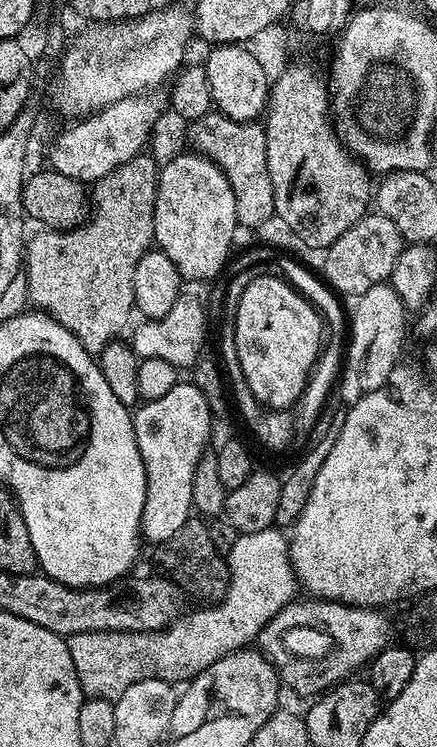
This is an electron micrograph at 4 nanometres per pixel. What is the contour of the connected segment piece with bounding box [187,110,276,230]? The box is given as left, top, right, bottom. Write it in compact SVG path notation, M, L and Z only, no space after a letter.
M219 110L208 112L187 125L187 143L208 160L213 160L226 174L236 199L236 223L241 229L256 230L276 210L274 186L266 164L266 134L260 122L231 120Z

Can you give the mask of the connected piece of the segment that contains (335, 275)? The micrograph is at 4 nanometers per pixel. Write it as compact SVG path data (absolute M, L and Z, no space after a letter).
M379 214L364 216L342 238L338 238L326 254L326 262L322 271L323 279L329 288L341 297L360 297L372 286L385 283L394 270L394 262L398 262L400 252L406 247L406 242L398 234L398 226L390 222L390 218Z

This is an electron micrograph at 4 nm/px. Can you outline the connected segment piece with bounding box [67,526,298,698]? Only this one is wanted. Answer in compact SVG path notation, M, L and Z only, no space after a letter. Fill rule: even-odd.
M273 526L266 530L258 530L257 532L241 532L235 537L237 540L233 542L232 549L226 552L226 559L230 569L230 579L228 582L227 597L215 606L208 606L205 612L196 612L193 616L185 615L176 621L175 624L169 624L167 628L158 632L83 632L82 634L74 634L67 637L68 649L70 650L70 658L74 658L74 670L78 674L80 684L84 688L84 695L88 698L115 698L122 694L122 690L126 690L126 686L130 686L134 682L144 680L147 676L158 676L161 678L173 678L172 676L185 676L191 678L197 672L206 670L214 662L218 662L223 656L229 656L232 652L238 652L241 648L247 648L253 642L252 639L263 633L264 628L283 608L293 603L295 592L298 592L298 581L296 571L292 568L292 553L290 551L290 540L281 529Z

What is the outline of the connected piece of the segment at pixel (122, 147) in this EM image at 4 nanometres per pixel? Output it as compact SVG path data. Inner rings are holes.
M153 95L127 96L111 103L100 112L79 119L60 133L50 148L49 167L84 184L101 180L126 161L139 155L149 143L152 126L162 111L162 105Z

